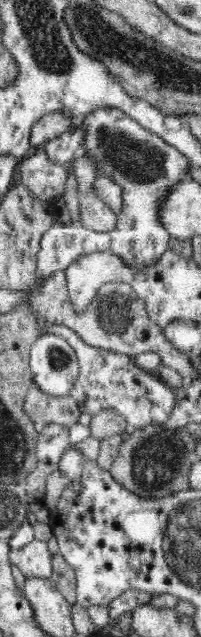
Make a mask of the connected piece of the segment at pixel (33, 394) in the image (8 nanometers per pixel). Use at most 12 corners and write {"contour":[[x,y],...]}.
{"contour":[[34,385],[24,411],[36,427],[69,428],[82,413],[71,395],[46,395]]}

